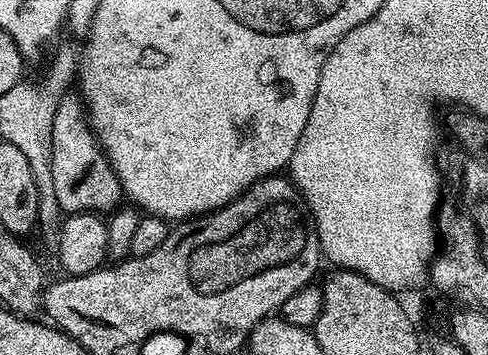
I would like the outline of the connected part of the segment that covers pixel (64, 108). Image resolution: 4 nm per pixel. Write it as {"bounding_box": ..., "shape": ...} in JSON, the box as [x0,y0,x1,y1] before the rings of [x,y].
{"bounding_box":[53,96,125,215],"shape":[[[74,96],[61,99],[53,119],[53,191],[57,191],[57,203],[64,214],[107,215],[120,208],[125,194],[103,146],[95,136],[82,100]]]}

